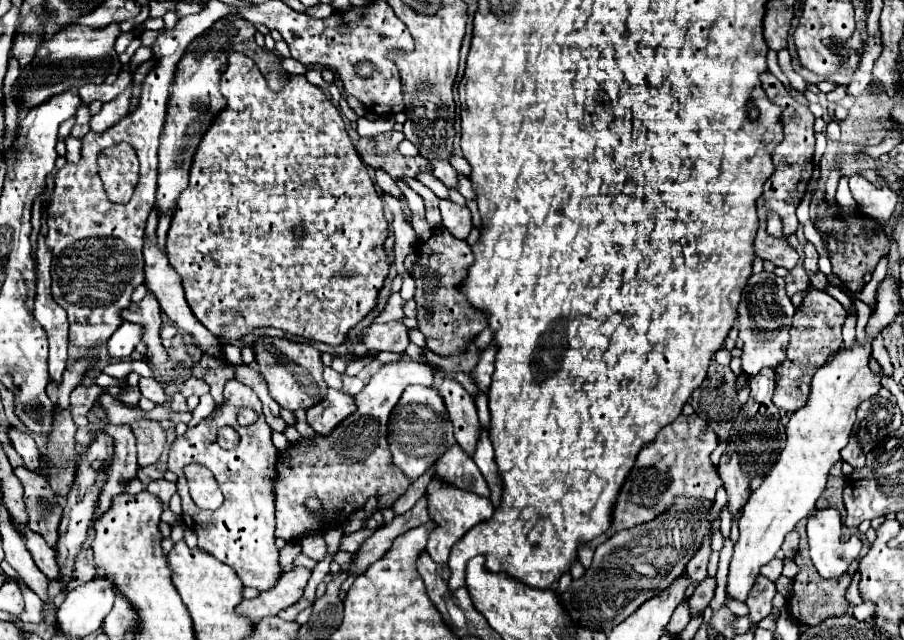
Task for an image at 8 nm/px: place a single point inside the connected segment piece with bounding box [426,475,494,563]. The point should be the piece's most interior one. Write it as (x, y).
(454, 511)

